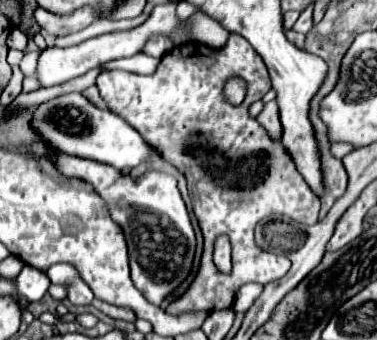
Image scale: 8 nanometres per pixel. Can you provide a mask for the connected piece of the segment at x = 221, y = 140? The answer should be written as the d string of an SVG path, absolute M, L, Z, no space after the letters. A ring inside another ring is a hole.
M230 33L230 39L220 49L188 41L168 51L152 75L102 71L96 87L108 109L126 119L188 181L192 211L204 237L204 251L194 281L186 293L166 307L166 313L228 309L244 283L266 285L288 273L290 259L262 251L254 241L254 227L266 215L288 215L298 223L314 225L320 199L310 191L284 145L272 141L266 129L248 113L250 105L266 95L270 77L246 39ZM234 75L248 83L246 99L236 107L222 97L224 81ZM218 235L228 235L232 241L230 273L220 273L212 263L212 247Z

